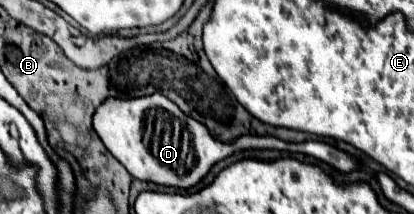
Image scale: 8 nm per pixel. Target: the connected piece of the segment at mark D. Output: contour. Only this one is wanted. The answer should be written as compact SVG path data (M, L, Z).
M160 93L138 99L106 99L94 113L94 131L98 133L106 149L126 167L126 171L134 179L176 189L194 187L212 169L214 163L246 149L276 149L288 153L304 153L308 157L324 161L338 173L348 173L358 165L354 157L322 141L286 143L276 137L244 135L232 143L220 143L210 135L210 131L202 123L184 115L170 99Z

